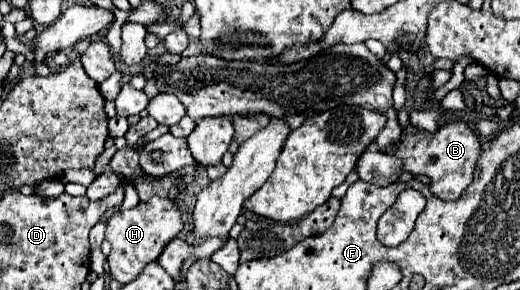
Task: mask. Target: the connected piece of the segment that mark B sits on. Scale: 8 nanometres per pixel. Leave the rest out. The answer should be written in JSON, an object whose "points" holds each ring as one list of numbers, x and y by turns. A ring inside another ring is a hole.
{"points":[[460,118,452,122,442,122,434,134,428,132,402,132,394,148,388,148,386,154,394,154,402,162,402,170,412,176,428,176,430,192,440,200,456,200,466,186,472,182,474,166,480,154,480,140,476,132]]}

